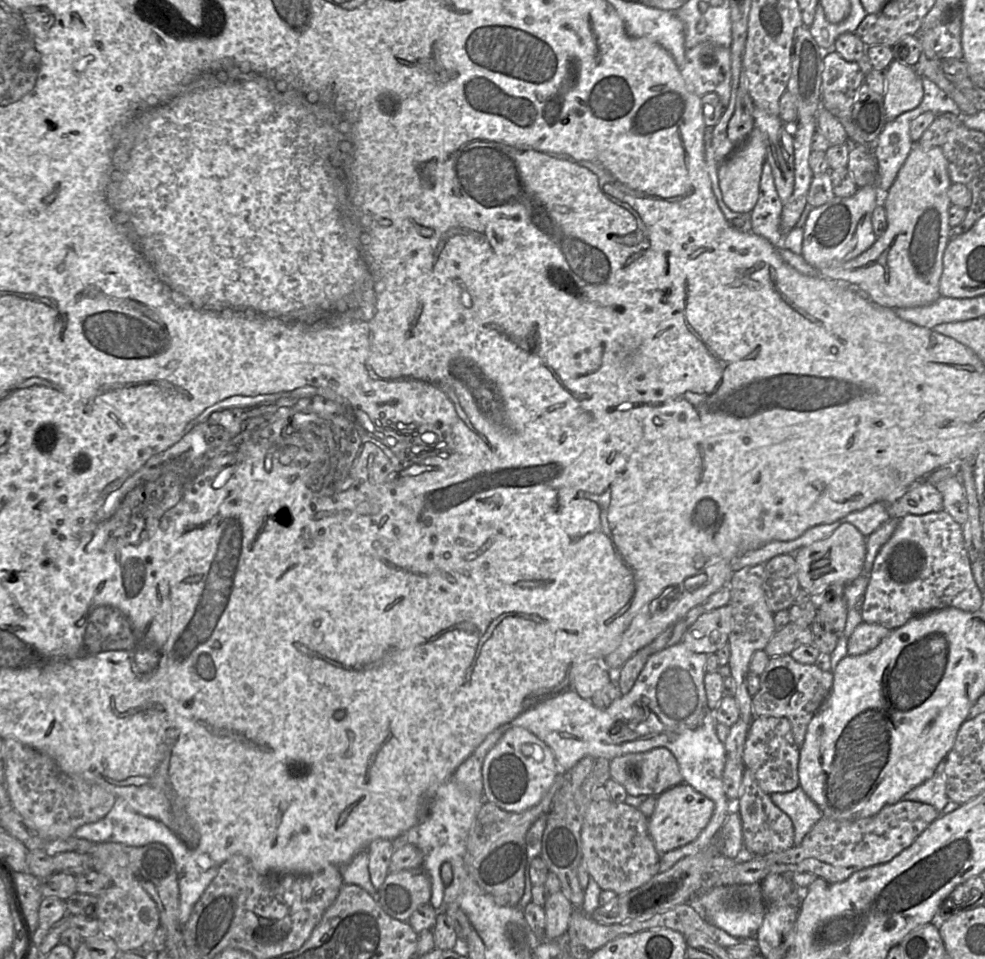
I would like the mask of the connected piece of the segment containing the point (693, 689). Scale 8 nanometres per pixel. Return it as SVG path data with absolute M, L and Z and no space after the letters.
M681 641L650 654L630 692L612 700L609 707L597 708L588 699L581 698L573 689L567 689L520 714L509 722L509 728L525 728L544 741L553 751L559 768L564 772L586 756L594 759L605 758L611 761L615 757L629 753L647 752L658 747L667 748L679 764L683 782L714 802L714 811L709 823L696 837L702 840L713 829L709 833L709 841L711 841L726 821L733 802L727 797L723 783L726 749L724 743L717 736L716 725L718 722L715 710L708 705L704 686L707 657L705 653L691 651Z

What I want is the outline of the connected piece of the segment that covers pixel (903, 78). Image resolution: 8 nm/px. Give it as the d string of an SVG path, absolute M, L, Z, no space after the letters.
M893 60L885 69L884 108L886 123L904 112L915 109L923 98L921 76L914 68Z

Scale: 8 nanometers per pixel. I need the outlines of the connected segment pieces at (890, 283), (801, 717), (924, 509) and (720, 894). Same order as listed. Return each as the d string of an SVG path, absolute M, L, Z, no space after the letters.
M914 143L893 184L886 192L884 207L887 227L884 233L876 238L870 248L857 257L846 262L832 263L830 266L818 268L820 276L829 280L844 280L855 284L859 292L870 300L892 309L923 306L936 301L941 296L939 281L942 274L942 259L949 242L948 209L951 202L947 192L951 184L947 160L942 148L935 146L925 150Z
M789 654L770 657L760 675L760 689L752 698L756 716L785 717L790 721L793 738L800 748L805 740L807 727L833 685L833 673L824 671L816 664L803 664Z
M926 481L913 484L900 498L887 507L890 518L921 515L944 510L943 497L937 487Z
M760 882L718 886L682 904L685 903L690 904L702 919L735 938L756 938L767 912Z

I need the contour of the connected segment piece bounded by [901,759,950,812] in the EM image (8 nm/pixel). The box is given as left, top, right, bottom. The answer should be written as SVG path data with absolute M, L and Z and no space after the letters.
M945 759L937 765L933 775L928 780L907 792L901 800L926 803L941 812L950 801L946 795L944 768Z

